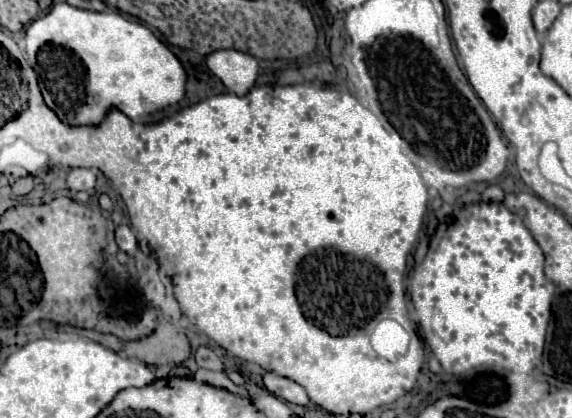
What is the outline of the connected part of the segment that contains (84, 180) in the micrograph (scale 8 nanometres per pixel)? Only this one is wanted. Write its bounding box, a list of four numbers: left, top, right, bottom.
[68,168,96,192]

